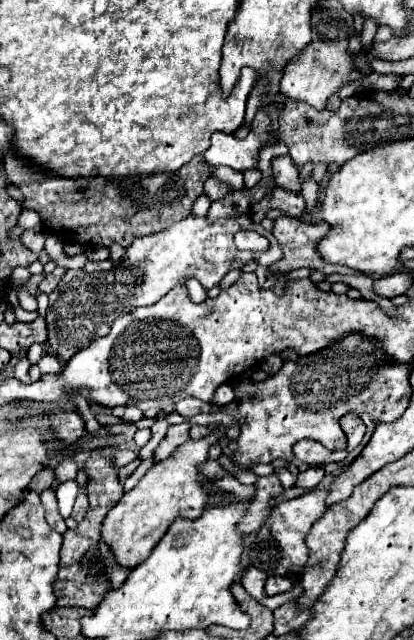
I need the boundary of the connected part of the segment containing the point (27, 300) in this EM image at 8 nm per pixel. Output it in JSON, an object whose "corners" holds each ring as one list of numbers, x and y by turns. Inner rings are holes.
{"corners":[[18,287,16,289,16,295,18,295,18,301,20,301,20,307,22,309,28,309,28,311,36,311,36,297,32,297,24,287]]}

